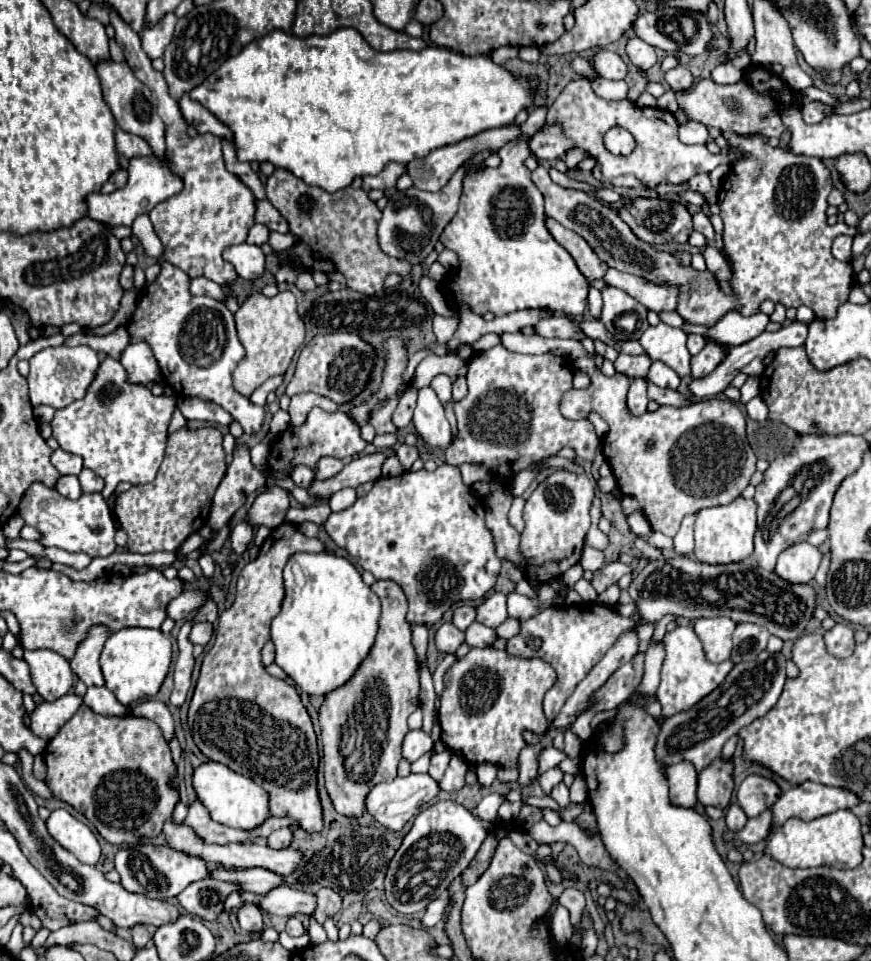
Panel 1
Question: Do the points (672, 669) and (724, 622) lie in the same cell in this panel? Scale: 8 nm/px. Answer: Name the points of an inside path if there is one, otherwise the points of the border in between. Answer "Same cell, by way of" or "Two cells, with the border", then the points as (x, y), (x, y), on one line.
Two cells, with the border (693, 623), (695, 633), (701, 640), (705, 657), (710, 662), (722, 663), (730, 658)

